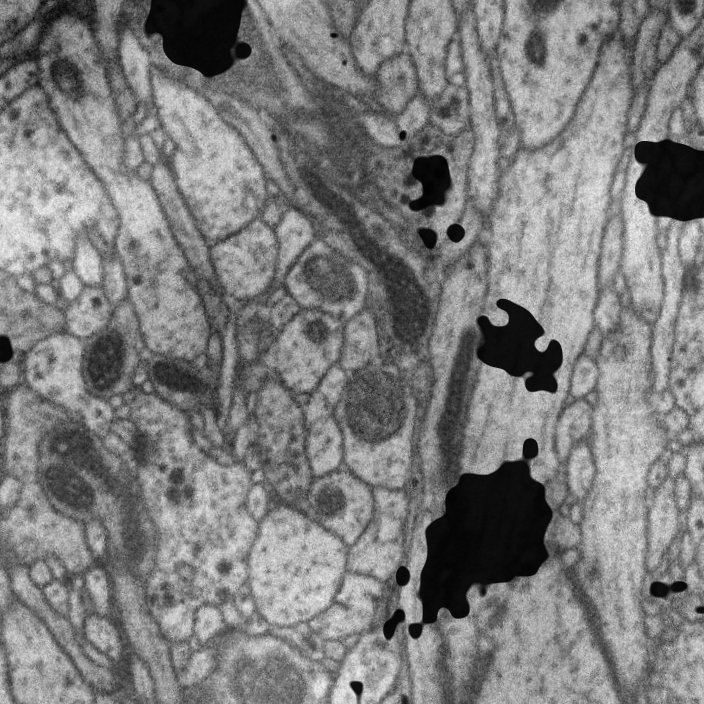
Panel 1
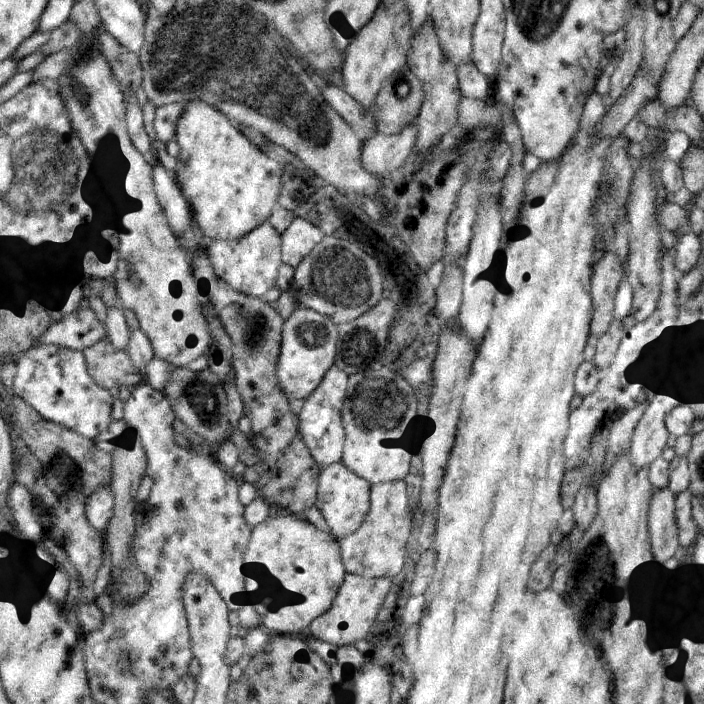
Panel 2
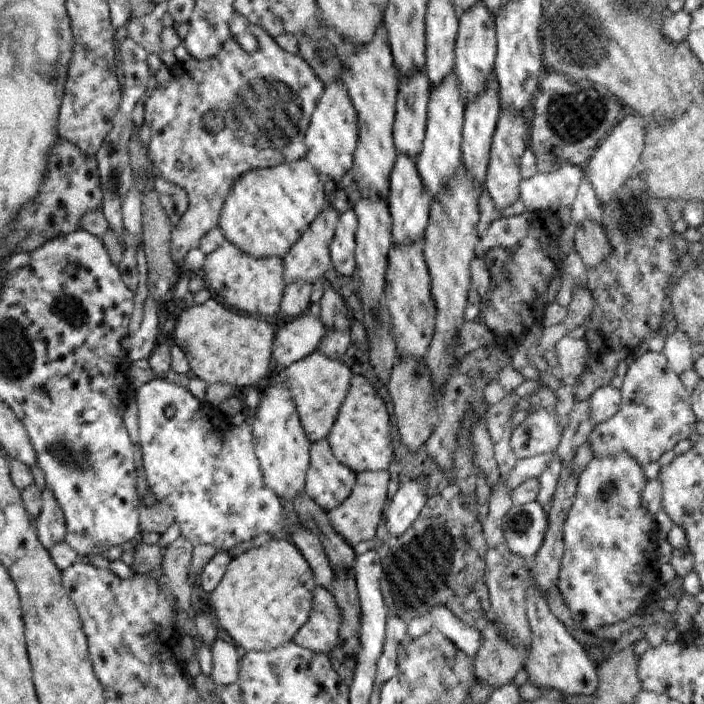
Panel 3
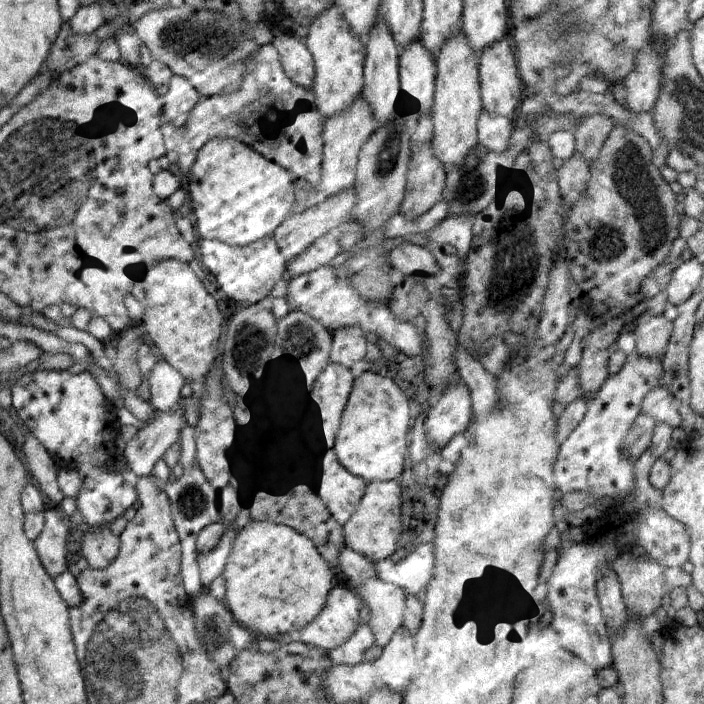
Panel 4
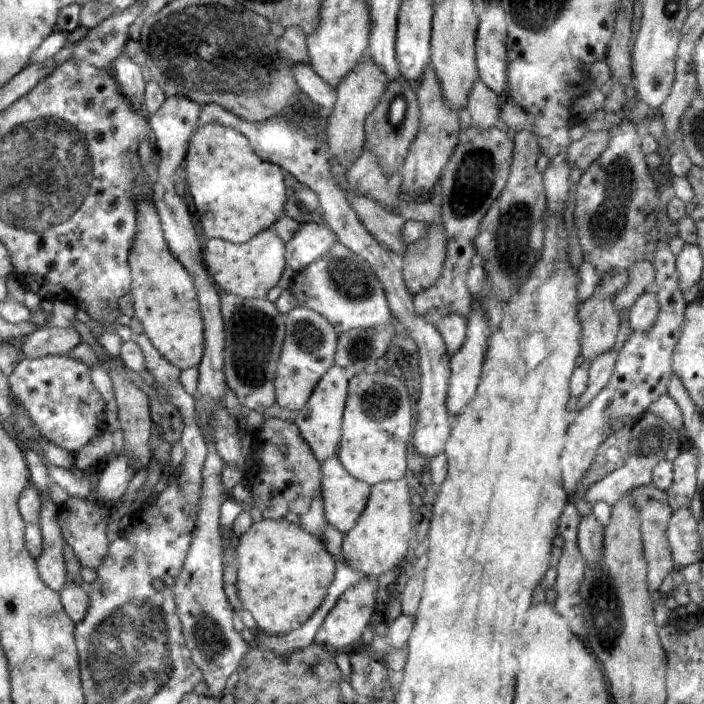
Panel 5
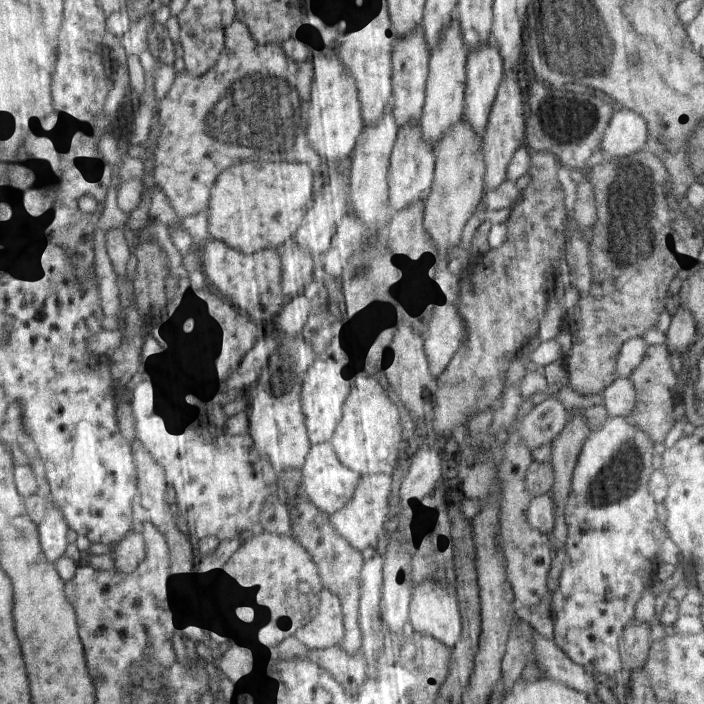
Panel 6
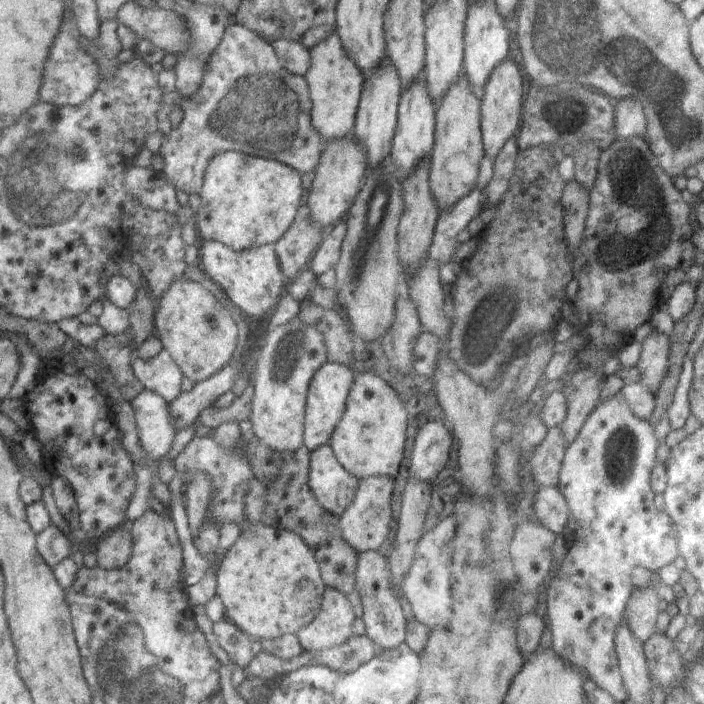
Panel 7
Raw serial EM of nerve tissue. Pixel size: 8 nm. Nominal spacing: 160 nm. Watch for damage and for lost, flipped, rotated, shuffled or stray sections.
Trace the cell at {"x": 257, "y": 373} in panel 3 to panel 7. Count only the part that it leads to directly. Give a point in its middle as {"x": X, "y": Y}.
{"x": 199, "y": 333}

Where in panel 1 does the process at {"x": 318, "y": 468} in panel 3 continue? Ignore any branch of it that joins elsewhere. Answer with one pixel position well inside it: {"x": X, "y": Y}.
{"x": 344, "y": 504}

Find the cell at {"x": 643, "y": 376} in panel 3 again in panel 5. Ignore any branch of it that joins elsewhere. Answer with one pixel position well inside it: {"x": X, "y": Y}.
{"x": 645, "y": 311}

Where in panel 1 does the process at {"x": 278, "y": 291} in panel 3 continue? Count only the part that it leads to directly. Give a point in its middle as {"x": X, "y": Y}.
{"x": 246, "y": 264}

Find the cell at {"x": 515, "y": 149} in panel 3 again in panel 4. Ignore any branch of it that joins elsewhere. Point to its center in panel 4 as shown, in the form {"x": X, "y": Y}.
{"x": 500, "y": 78}

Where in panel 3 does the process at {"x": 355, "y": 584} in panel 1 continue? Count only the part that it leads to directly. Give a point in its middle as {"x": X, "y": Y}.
{"x": 321, "y": 636}

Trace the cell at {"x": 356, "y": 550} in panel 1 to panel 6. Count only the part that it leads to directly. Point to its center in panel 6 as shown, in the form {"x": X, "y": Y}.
{"x": 362, "y": 520}

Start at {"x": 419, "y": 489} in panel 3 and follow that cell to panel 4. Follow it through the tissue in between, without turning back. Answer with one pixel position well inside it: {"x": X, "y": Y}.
{"x": 452, "y": 412}

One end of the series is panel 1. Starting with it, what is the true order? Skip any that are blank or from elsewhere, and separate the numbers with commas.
1, 2, 5, 4, 7, 6, 3

